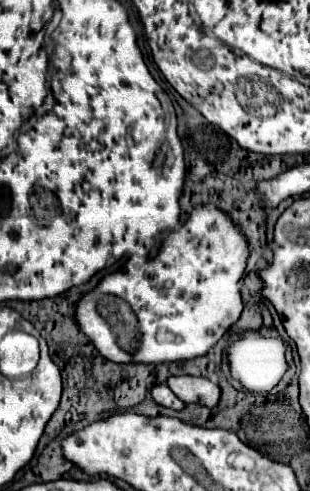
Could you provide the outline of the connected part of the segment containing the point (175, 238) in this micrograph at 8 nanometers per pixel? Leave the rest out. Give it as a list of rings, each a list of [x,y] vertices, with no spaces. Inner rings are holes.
[[[197,206],[183,226],[163,236],[159,254],[153,260],[125,264],[121,270],[105,276],[93,294],[83,296],[75,316],[77,324],[93,338],[93,346],[97,346],[101,356],[113,362],[151,364],[203,356],[241,316],[239,278],[247,256],[247,238],[229,216],[215,206]],[[133,324],[135,334],[129,342],[119,334],[119,328],[121,332],[133,330]]]

